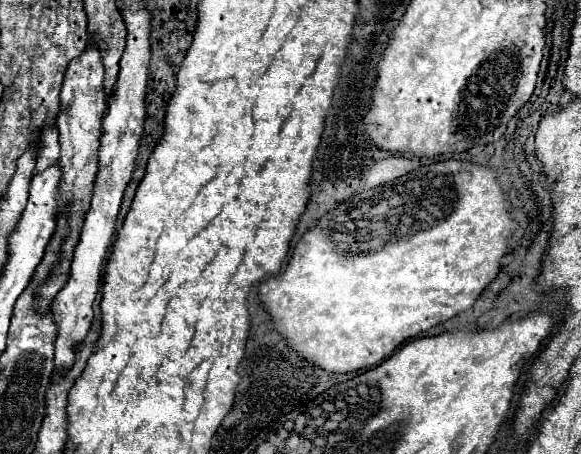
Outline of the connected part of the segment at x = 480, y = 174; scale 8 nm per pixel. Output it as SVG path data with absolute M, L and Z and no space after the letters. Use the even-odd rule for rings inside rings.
M445 159L445 161L435 161L431 165L423 165L395 181L389 181L381 187L367 189L359 195L353 195L351 199L343 201L329 213L325 213L315 227L311 227L301 241L295 245L293 255L285 267L285 273L277 277L269 277L265 283L259 285L259 303L263 303L265 311L271 317L271 323L275 325L277 333L303 357L305 361L311 361L313 365L329 371L329 373L351 373L359 369L369 369L379 365L383 359L387 359L395 349L399 349L405 341L411 337L417 337L419 333L425 333L433 329L435 325L467 311L473 307L477 301L479 293L497 277L501 269L501 257L507 253L507 243L517 227L517 223L511 219L511 205L507 201L505 191L497 183L497 173L493 169L473 165L469 161L455 161L455 159ZM401 191L425 191L425 195L399 195Z

